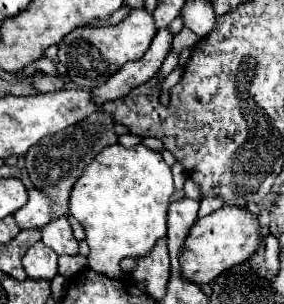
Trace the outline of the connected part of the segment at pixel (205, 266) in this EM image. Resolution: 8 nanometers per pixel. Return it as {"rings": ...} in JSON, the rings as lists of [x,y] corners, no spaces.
{"rings":[[[221,207],[219,211],[197,219],[197,223],[191,227],[185,245],[179,251],[181,275],[197,285],[211,283],[225,269],[249,259],[259,249],[261,239],[263,237],[259,235],[259,221],[251,215],[251,211]]]}

